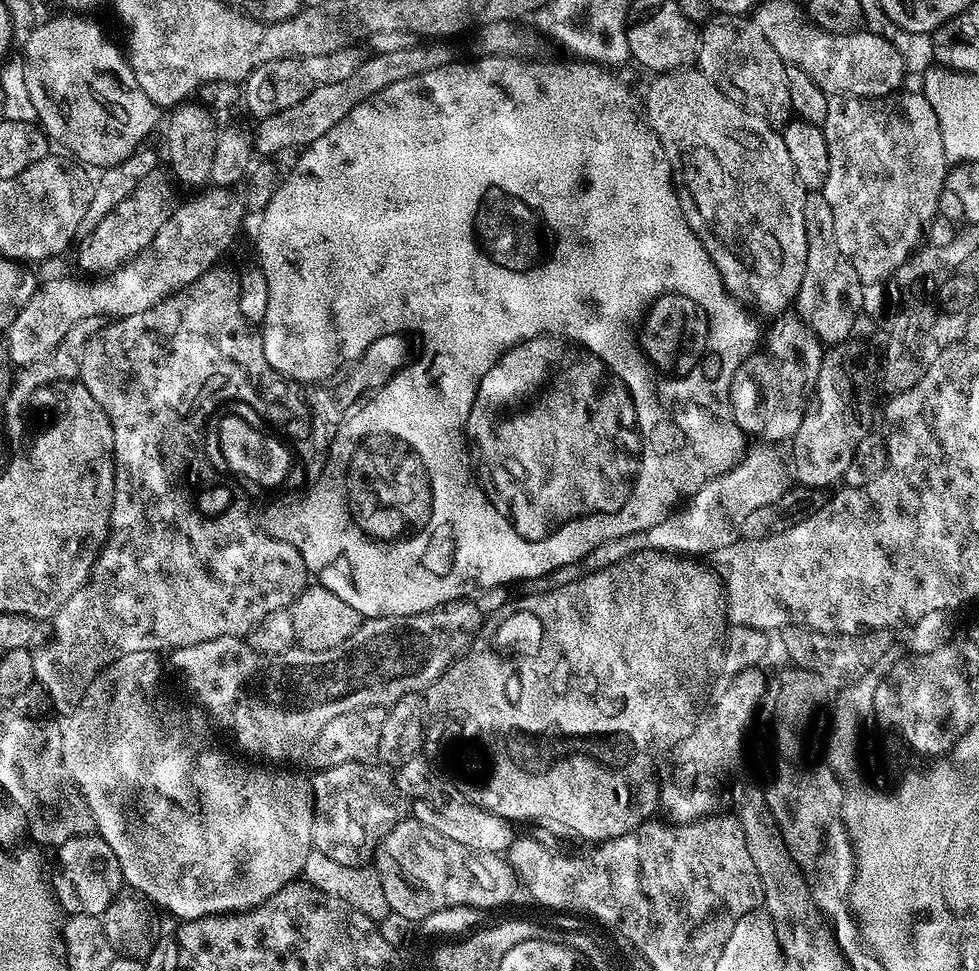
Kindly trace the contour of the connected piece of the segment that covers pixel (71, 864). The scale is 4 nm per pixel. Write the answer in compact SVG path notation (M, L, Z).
M98 834L75 836L70 842L62 842L55 849L56 865L50 868L50 883L56 902L68 916L77 916L86 910L87 900L100 900L106 905L115 900L122 892L122 877L118 858L114 858L114 850L106 846L106 842Z

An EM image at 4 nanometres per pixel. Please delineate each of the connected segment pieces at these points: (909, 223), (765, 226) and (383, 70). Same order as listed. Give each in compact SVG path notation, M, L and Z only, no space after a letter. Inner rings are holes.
M904 90L874 100L862 100L858 96L829 96L826 122L822 127L826 150L830 150L830 170L822 191L834 213L834 238L838 238L838 246L842 254L846 254L850 266L858 270L861 282L865 286L880 284L917 251L932 217L937 215L938 194L942 194L950 171L938 118L923 91Z
M699 67L676 68L673 72L653 75L651 79L648 93L642 96L642 107L647 115L649 126L654 130L654 134L658 134L658 142L662 142L662 150L666 150L666 158L672 167L672 187L678 194L686 222L690 222L690 230L694 230L702 246L706 246L726 290L732 296L745 305L751 306L757 313L765 312L768 318L775 318L781 312L789 311L796 303L796 295L806 274L806 218L804 217L806 190L800 185L800 179L796 177L794 162L790 162L790 150L786 150L783 135L762 118L747 112L742 105L726 98L726 94L722 94L718 86L714 86L714 82L710 82L710 78L706 78L706 74L701 72Z
M426 42L417 44L414 47L407 47L403 50L390 50L389 53L382 54L381 52L365 57L359 64L358 69L354 70L347 78L342 78L339 82L315 85L310 94L298 102L295 106L290 106L288 110L278 111L276 114L268 115L266 119L257 121L257 128L252 133L252 146L257 155L264 158L278 156L278 153L284 152L290 148L300 150L314 143L318 138L326 134L331 127L336 126L354 108L358 103L365 101L366 98L372 97L378 90L385 89L386 86L393 85L394 82L400 82L405 78L412 78L415 74L424 74L427 70L437 69L438 66L444 66L453 61L451 50L442 45L442 42Z

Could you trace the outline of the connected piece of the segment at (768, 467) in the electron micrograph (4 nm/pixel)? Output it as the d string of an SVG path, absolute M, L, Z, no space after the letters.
M768 448L745 451L731 470L706 482L702 490L689 496L683 506L677 507L662 522L622 538L610 538L610 542L602 542L602 546L594 546L594 550L584 556L583 571L597 572L643 552L666 552L681 558L711 557L712 553L722 550L722 546L730 546L741 539L740 527L752 511L778 502L789 488L790 468L785 457L783 460Z

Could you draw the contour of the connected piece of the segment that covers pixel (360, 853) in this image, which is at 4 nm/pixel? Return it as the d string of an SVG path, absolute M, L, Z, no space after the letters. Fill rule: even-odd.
M342 762L342 766L321 768L315 775L311 777L313 849L342 866L367 865L380 840L406 816L406 801L396 785L395 775L376 762Z

